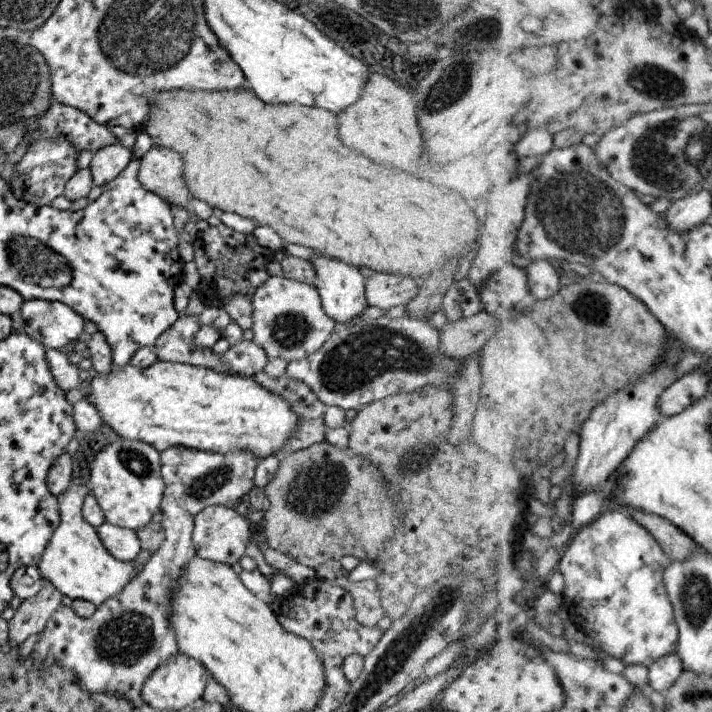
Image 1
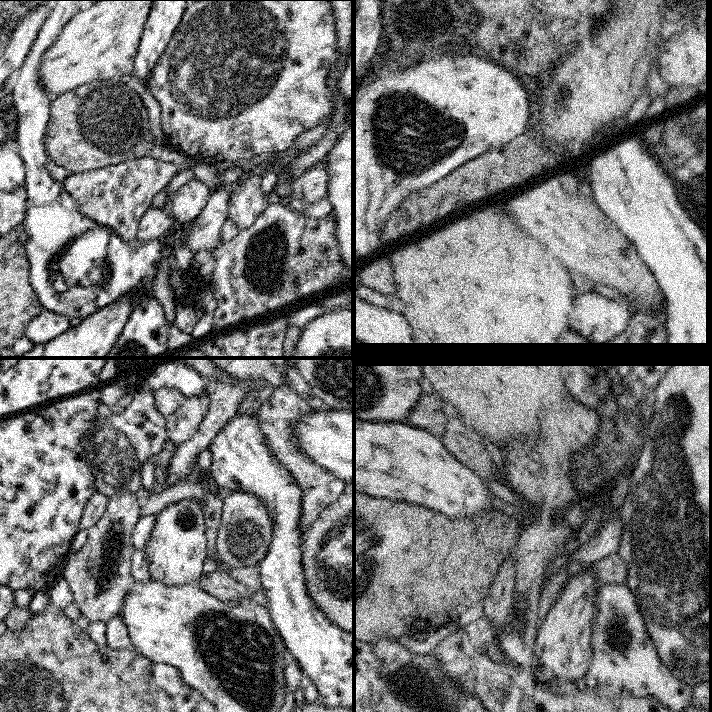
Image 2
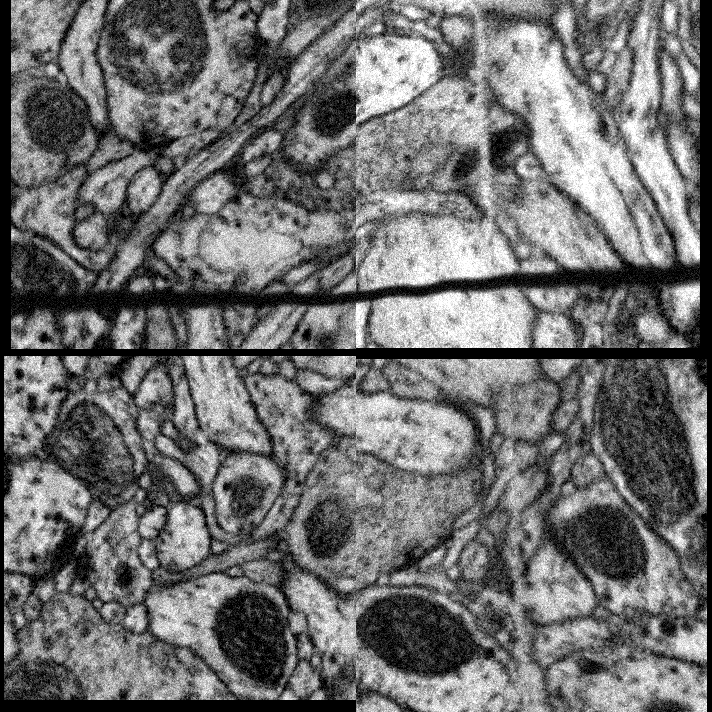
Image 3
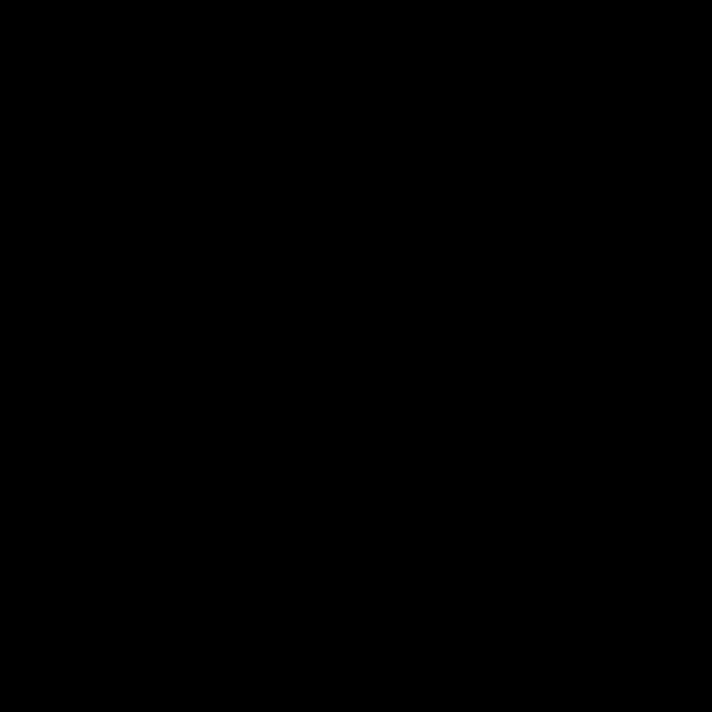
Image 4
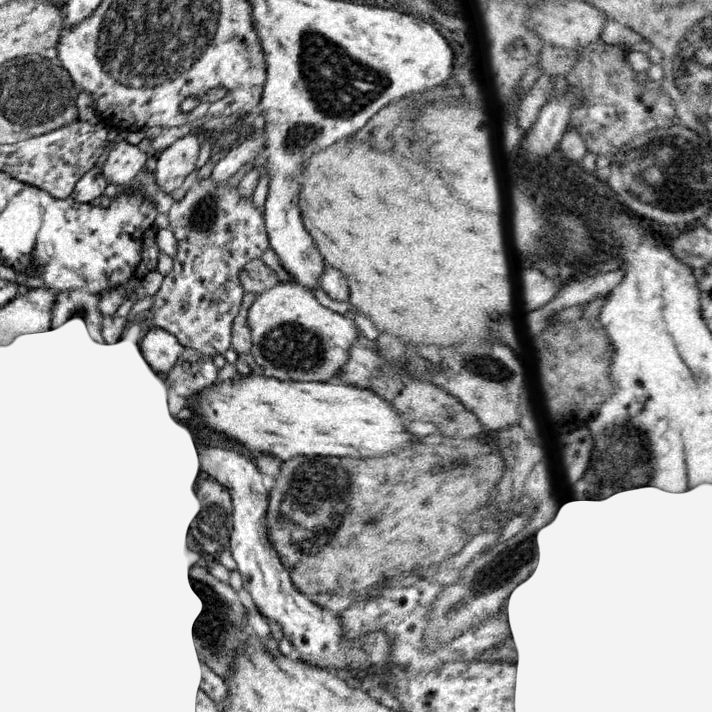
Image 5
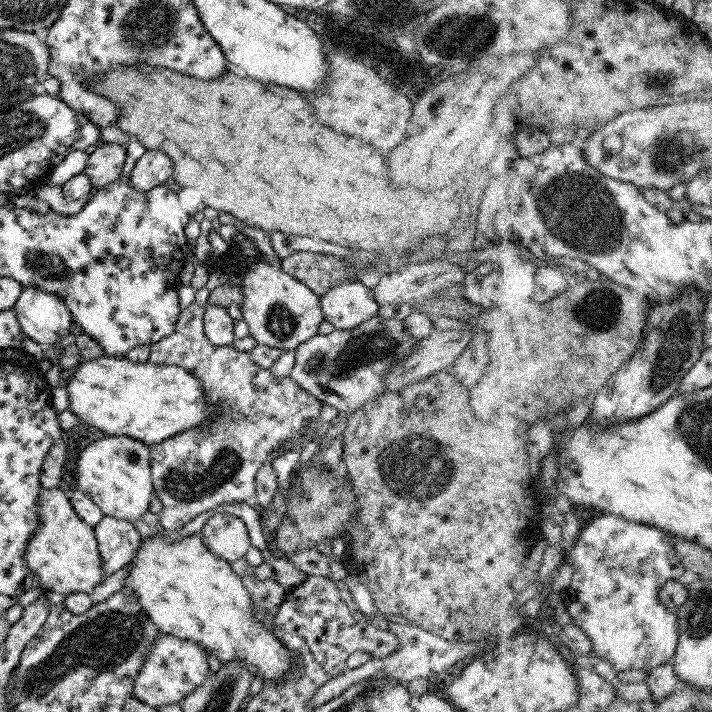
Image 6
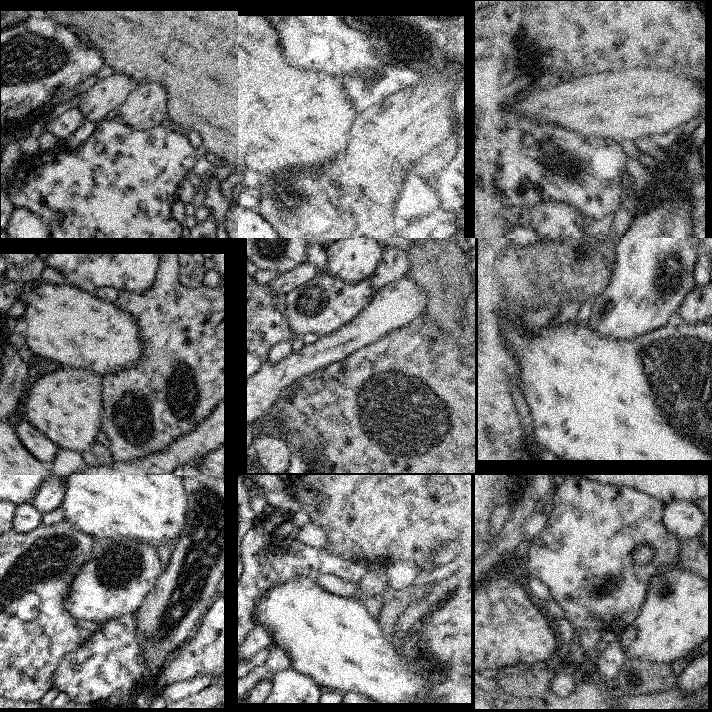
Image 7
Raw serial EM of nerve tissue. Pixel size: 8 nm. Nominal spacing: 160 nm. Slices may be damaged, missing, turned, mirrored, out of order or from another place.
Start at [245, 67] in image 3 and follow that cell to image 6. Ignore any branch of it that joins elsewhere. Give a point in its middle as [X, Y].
[133, 16]

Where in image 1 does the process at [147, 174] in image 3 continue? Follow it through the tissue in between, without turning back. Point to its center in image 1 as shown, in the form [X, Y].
[107, 163]

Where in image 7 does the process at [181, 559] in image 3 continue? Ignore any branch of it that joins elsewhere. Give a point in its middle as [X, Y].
[64, 405]

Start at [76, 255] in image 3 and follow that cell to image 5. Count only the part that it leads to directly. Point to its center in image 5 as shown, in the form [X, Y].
[54, 161]

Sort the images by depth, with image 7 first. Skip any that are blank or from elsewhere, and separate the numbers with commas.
7, 6, 1, 5, 2, 3

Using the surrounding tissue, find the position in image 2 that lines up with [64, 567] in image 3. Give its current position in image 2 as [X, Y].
[58, 574]

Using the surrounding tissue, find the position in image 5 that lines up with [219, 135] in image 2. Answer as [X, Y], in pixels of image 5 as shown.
[162, 98]

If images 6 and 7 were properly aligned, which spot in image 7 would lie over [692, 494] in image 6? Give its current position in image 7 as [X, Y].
[668, 441]

